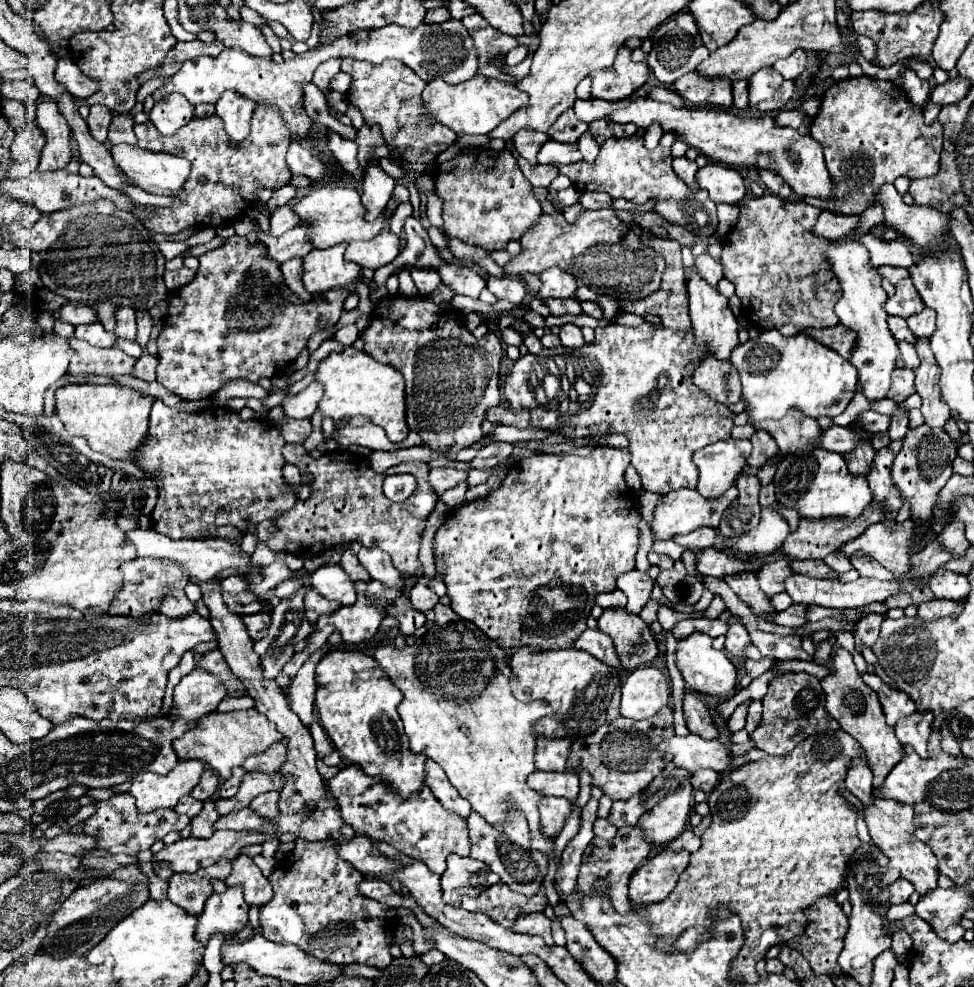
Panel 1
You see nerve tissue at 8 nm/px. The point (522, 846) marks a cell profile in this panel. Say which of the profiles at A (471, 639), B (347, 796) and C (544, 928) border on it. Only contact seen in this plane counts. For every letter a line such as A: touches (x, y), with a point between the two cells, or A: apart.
A: touches (505, 821)
B: touches (468, 837)
C: apart

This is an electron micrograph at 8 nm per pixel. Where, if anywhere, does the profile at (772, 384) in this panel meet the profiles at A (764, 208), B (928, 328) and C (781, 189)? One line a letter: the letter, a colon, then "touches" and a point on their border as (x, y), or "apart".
A: touches (780, 332)
B: apart
C: apart

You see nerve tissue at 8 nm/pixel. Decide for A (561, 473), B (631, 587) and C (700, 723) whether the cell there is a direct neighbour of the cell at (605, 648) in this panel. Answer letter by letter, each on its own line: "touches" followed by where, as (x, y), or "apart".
A: touches (578, 637)
B: apart
C: apart

